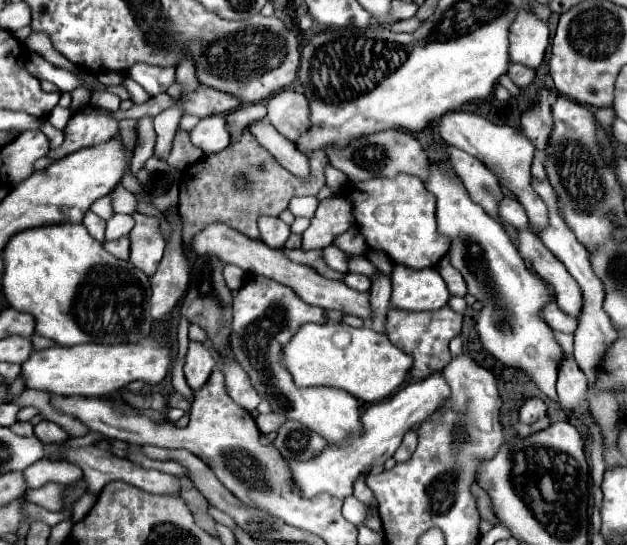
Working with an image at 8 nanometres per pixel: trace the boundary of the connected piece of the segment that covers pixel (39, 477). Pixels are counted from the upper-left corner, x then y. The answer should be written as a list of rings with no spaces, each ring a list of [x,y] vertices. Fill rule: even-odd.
[[[39,459],[35,465],[29,465],[23,471],[23,475],[27,477],[27,489],[37,489],[47,483],[69,485],[83,477],[77,465],[65,461],[49,461],[49,459]]]

